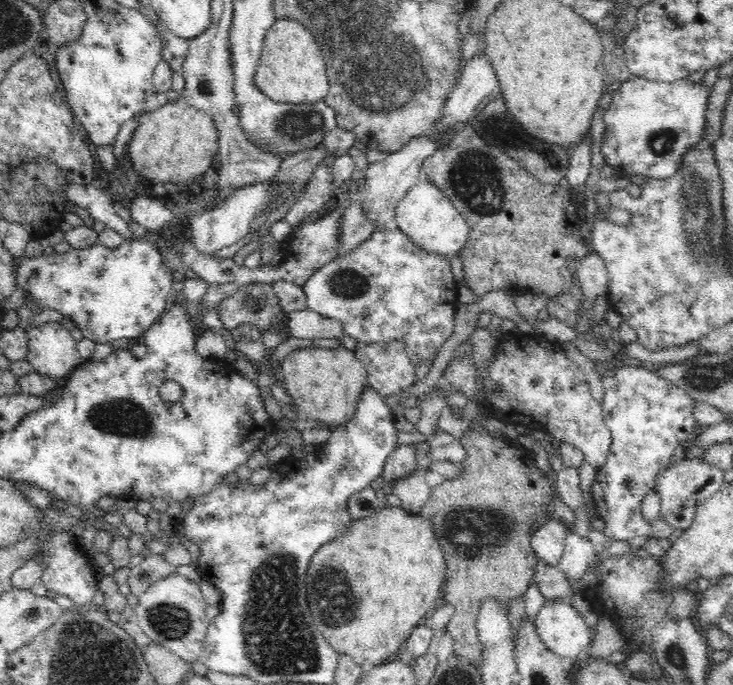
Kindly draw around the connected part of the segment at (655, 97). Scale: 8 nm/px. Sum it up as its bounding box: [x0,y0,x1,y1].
[602,76,711,180]

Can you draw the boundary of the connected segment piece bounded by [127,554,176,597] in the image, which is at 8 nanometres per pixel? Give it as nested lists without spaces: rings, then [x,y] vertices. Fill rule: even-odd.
[[[146,554],[144,561],[139,566],[130,569],[127,583],[130,592],[138,597],[146,592],[151,584],[175,572],[176,566],[166,561],[164,554]]]

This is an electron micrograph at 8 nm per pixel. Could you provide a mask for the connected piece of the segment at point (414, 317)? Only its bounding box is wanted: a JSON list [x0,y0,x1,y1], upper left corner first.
[302,224,459,365]

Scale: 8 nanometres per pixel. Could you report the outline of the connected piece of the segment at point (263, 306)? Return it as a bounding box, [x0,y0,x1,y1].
[216,283,286,333]

